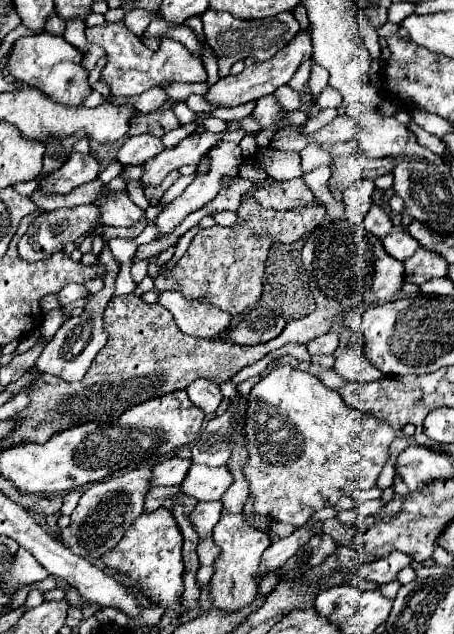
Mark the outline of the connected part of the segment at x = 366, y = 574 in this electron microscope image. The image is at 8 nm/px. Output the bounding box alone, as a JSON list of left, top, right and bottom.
[357,551,411,585]

